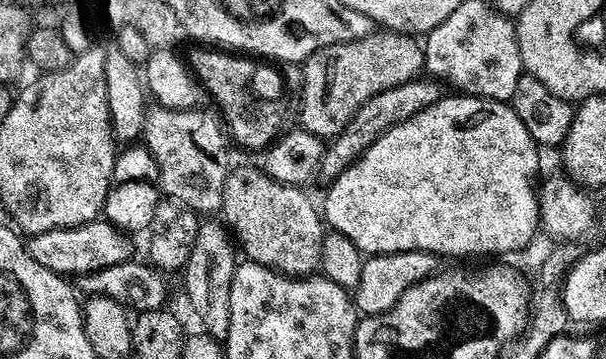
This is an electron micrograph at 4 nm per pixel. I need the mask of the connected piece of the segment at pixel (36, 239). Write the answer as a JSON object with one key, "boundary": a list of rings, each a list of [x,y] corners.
{"boundary":[[[95,220],[82,226],[69,226],[29,235],[26,250],[32,256],[32,260],[36,260],[36,264],[44,264],[44,268],[52,272],[63,276],[79,276],[127,261],[131,254],[130,242],[126,238],[129,237],[110,222]]]}

